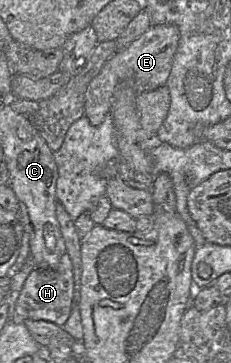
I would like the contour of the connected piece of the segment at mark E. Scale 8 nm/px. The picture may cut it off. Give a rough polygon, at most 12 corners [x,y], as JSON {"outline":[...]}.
{"outline":[[153,25],[111,56],[86,90],[84,115],[100,125],[114,90],[165,85],[180,32]]}

